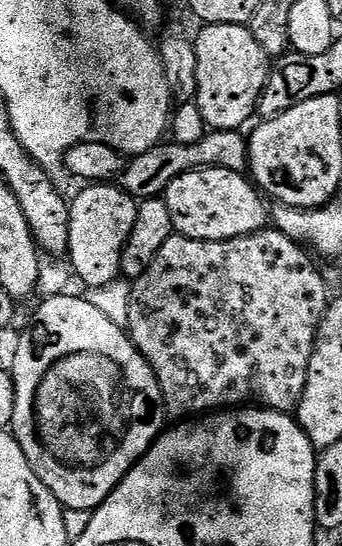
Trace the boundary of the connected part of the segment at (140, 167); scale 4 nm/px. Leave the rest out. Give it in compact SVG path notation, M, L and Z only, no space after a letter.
M209 131L202 142L178 144L161 142L155 148L146 150L140 156L131 157L124 169L122 187L125 192L135 196L137 201L151 200L159 197L178 178L187 172L197 172L199 168L225 168L235 172L244 172L248 167L248 142L239 131Z

